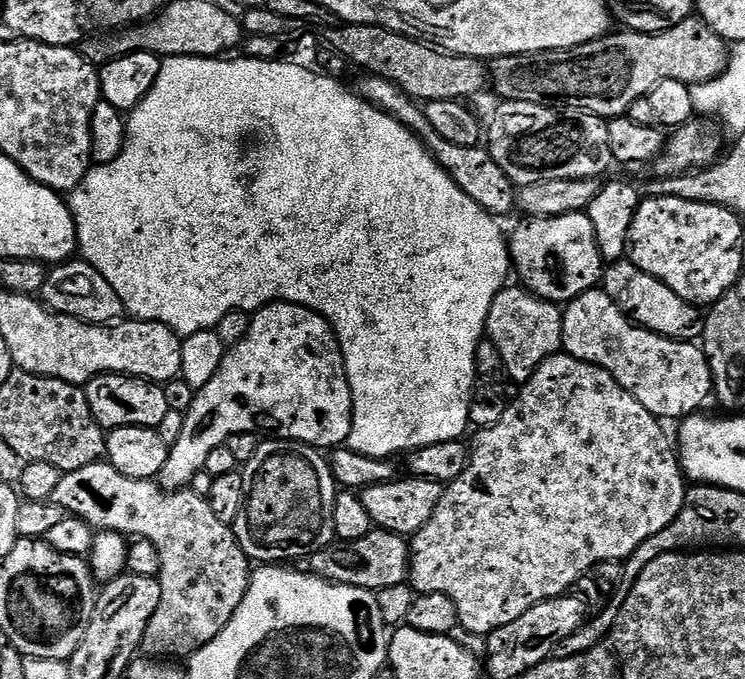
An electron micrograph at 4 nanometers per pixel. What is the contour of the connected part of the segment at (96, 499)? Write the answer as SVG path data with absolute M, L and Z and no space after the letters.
M101 462L82 466L82 470L66 472L52 495L51 503L62 506L70 516L82 518L94 530L119 532L125 538L154 542L158 558L162 558L162 575L159 577L162 602L158 610L154 610L154 618L150 618L150 626L146 626L146 634L140 643L145 656L190 658L202 650L202 646L214 642L214 638L218 638L230 622L234 610L242 606L242 598L246 598L248 582L252 578L253 569L248 555L237 542L235 531L229 525L218 522L207 498L192 491L167 492L156 480L126 478L126 474L118 474L112 464Z

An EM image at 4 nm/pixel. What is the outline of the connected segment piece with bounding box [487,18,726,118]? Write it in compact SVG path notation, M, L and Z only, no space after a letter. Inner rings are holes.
M699 18L683 20L665 32L630 32L612 30L606 36L586 42L582 46L500 56L487 65L491 91L500 95L501 101L517 100L534 102L562 108L579 108L582 112L593 112L601 118L622 116L638 98L647 96L658 82L677 80L686 85L702 84L712 79L726 63L726 42L706 22Z

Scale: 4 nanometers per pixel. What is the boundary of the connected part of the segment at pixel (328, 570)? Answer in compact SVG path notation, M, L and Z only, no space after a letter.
M373 527L372 532L366 534L366 538L358 538L358 542L333 542L327 548L318 550L307 557L306 568L311 575L320 576L332 584L378 593L386 590L386 586L405 583L408 580L409 562L410 544L405 537Z

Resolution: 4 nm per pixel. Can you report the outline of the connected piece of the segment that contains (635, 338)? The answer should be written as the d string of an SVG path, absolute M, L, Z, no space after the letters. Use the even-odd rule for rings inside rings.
M599 287L567 301L563 313L563 351L606 370L635 400L642 402L652 416L679 421L699 413L704 399L713 395L712 371L703 347L659 336L632 323Z

